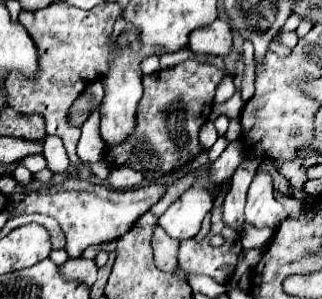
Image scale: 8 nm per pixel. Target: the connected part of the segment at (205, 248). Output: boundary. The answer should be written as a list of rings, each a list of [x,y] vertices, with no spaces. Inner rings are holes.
[[[222,209],[211,210],[211,228],[204,241],[194,241],[194,238],[180,243],[178,263],[186,273],[192,275],[208,275],[218,283],[226,283],[232,277],[236,259],[240,255],[238,233],[222,221]],[[220,234],[224,238],[222,247],[212,247],[210,239]]]

